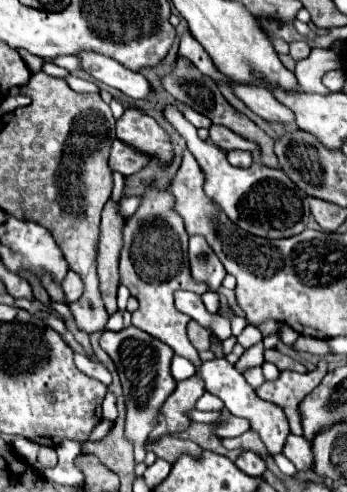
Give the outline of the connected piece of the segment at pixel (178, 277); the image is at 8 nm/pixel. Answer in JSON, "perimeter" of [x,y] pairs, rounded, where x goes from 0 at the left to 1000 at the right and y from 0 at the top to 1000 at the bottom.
{"perimeter":[[[438,374],[421,378],[398,427],[357,451],[352,484],[357,500],[346,512],[346,561],[369,561],[357,569],[363,585],[403,614],[398,630],[380,634],[380,663],[484,699],[507,720],[542,728],[571,748],[571,715],[536,683],[536,659],[548,654],[548,642],[501,626],[501,593],[542,585],[588,585],[594,598],[599,577],[565,573],[548,557],[542,476],[530,463],[530,447],[501,427],[501,398],[484,386],[444,382]]]}

